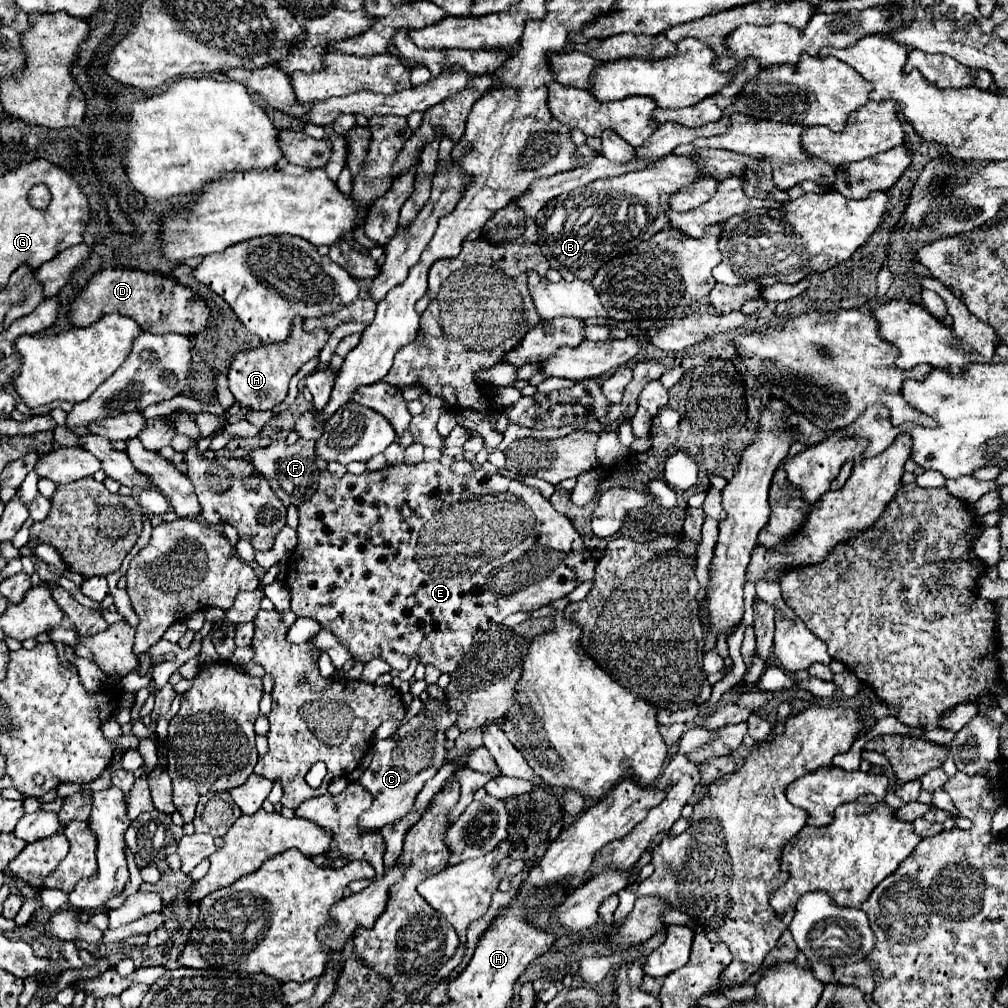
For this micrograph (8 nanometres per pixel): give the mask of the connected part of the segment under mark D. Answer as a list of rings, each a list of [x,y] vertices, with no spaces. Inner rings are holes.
[[[106,268],[94,274],[86,282],[82,292],[78,292],[70,300],[68,318],[74,326],[90,326],[98,322],[102,316],[112,312],[120,312],[122,316],[136,320],[136,324],[146,332],[152,334],[176,332],[184,336],[202,332],[210,316],[208,306],[190,288],[178,284],[174,278],[126,268]]]

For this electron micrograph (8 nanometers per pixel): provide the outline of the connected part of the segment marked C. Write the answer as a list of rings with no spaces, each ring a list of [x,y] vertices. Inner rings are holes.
[[[430,700],[426,704],[426,712],[398,728],[392,740],[378,740],[374,744],[372,764],[358,778],[358,784],[366,792],[370,792],[374,800],[370,810],[360,816],[358,832],[378,832],[386,824],[398,822],[414,808],[416,796],[422,790],[424,782],[436,776],[436,772],[444,764],[444,730],[448,730],[454,722],[456,714],[450,708],[444,708],[444,704],[440,704],[438,700]]]

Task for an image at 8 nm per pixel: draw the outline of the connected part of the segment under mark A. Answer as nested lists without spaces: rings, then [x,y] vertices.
[[[302,320],[292,322],[292,332],[288,334],[288,340],[276,342],[276,344],[262,344],[252,350],[244,350],[234,356],[230,370],[228,370],[228,386],[234,394],[236,404],[250,410],[272,410],[276,404],[280,404],[286,398],[288,392],[288,380],[314,356],[320,354],[324,344],[328,342],[330,332],[316,328],[312,332],[302,330]]]

